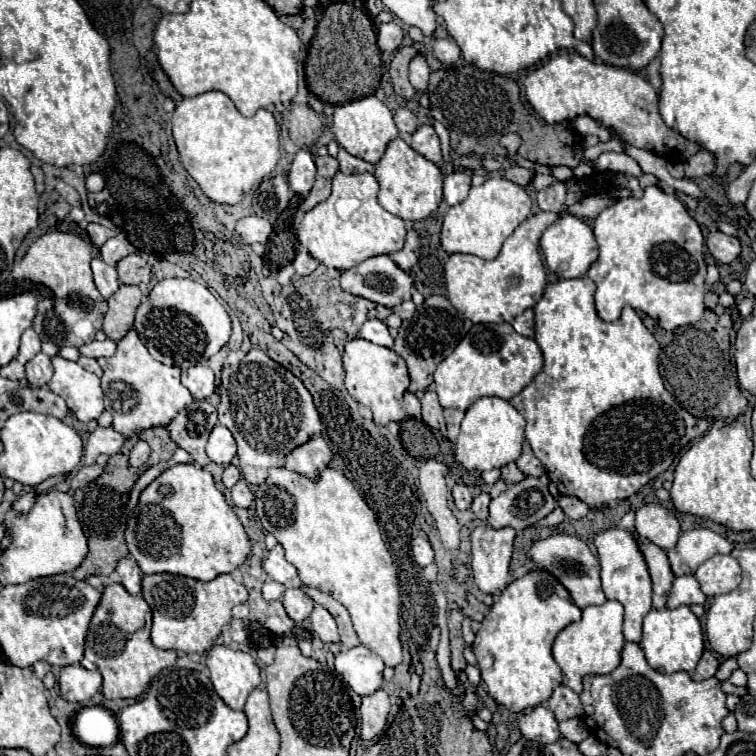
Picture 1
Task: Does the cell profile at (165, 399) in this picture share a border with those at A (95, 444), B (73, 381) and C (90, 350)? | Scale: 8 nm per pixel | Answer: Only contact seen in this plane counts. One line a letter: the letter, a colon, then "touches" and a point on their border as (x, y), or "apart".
A: touches (118, 432)
B: touches (103, 392)
C: touches (111, 355)

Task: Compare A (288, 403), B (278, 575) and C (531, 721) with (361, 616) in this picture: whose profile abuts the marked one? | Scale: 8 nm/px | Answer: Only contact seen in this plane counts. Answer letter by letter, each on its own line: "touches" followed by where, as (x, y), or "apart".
A: touches (267, 474)
B: touches (289, 561)
C: apart

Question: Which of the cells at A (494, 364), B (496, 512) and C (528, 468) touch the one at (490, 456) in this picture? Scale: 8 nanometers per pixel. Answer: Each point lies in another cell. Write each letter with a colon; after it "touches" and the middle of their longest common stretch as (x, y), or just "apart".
A: touches (488, 395)
B: apart
C: touches (520, 452)

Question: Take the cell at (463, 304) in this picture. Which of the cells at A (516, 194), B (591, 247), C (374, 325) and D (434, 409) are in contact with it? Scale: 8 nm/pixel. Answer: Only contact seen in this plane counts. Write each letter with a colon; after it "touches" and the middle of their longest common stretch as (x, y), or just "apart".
A: touches (499, 251)
B: touches (539, 241)
C: apart
D: apart

